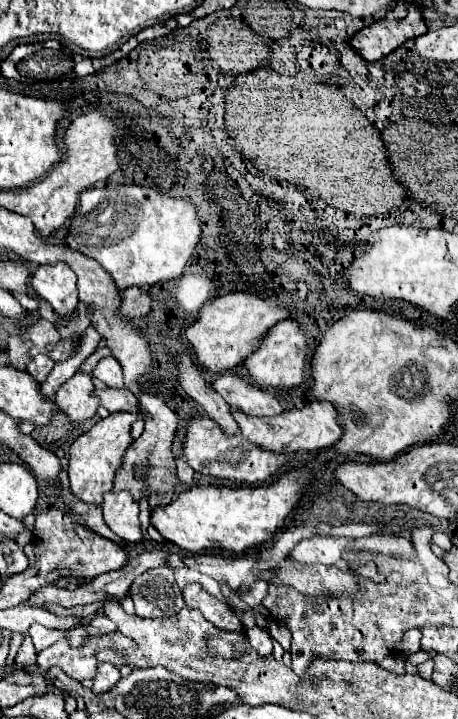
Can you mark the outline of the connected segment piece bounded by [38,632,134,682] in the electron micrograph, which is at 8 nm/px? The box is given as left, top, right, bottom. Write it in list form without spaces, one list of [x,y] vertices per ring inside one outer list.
[[[112,632],[106,636],[88,636],[82,648],[72,648],[70,642],[64,638],[50,648],[38,652],[38,666],[40,670],[48,670],[50,666],[60,666],[66,674],[72,674],[74,680],[92,680],[96,676],[98,660],[96,652],[102,648],[126,650],[132,648],[134,642],[120,632]]]

